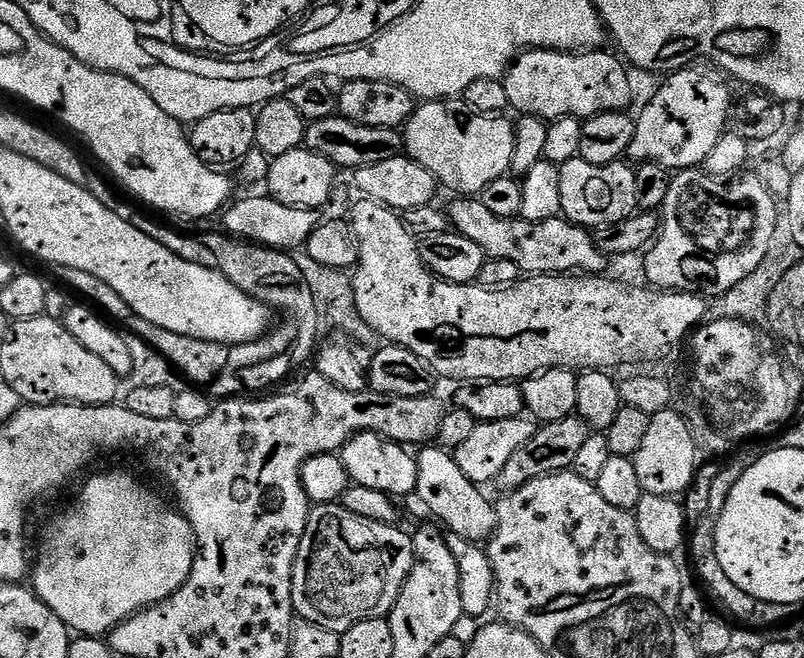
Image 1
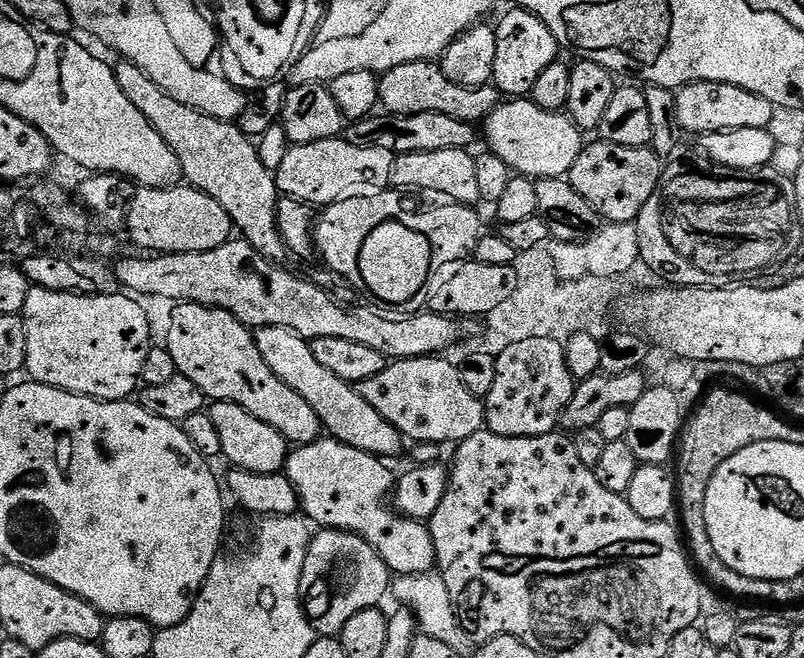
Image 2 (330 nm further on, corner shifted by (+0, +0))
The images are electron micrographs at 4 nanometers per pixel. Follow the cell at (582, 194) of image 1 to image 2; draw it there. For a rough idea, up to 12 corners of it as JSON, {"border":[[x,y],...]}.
{"border":[[585,143],[567,181],[601,221],[630,224],[660,187],[651,147]]}

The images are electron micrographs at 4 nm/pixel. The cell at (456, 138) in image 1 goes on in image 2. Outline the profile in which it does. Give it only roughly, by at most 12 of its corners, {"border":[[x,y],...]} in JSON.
{"border":[[505,99],[487,151],[535,181],[567,177],[586,143],[567,114]]}

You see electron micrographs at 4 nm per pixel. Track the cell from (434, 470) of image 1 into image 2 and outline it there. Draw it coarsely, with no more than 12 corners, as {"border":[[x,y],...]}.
{"border":[[258,328],[266,366],[331,439],[371,456],[406,445],[359,387],[289,328]]}

